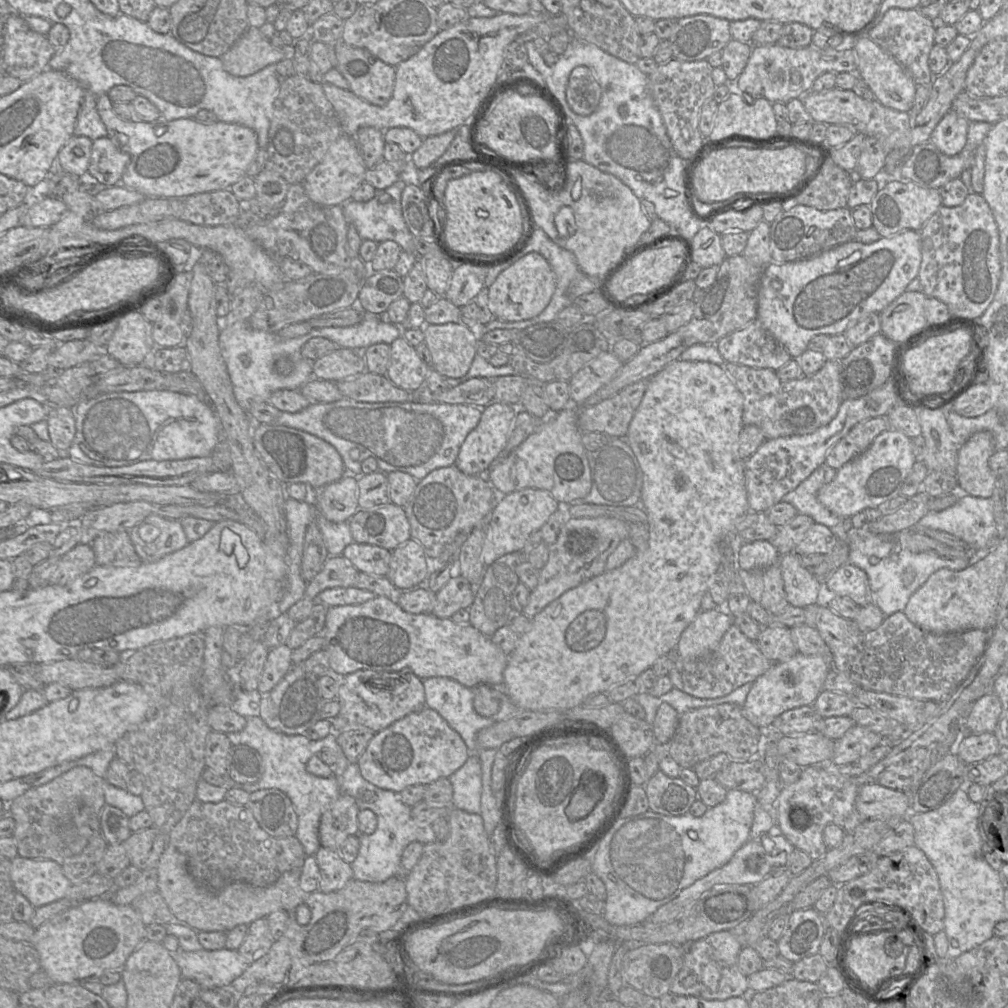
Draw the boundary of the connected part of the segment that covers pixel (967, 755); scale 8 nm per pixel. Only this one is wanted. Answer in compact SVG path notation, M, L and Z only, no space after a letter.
M994 733L966 734L959 739L953 753L965 764L972 764L998 755L1000 748Z

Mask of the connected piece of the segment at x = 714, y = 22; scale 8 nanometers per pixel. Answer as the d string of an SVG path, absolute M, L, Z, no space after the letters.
M709 14L678 19L669 38L673 58L699 61L721 52L732 39L730 22Z

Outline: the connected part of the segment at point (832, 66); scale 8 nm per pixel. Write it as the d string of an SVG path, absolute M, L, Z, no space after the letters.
M777 44L753 46L746 67L732 84L733 90L741 93L763 97L771 103L787 104L792 99L803 98L812 88L814 81L826 72L857 74L857 58L854 49L847 46L835 49L819 49L812 45L802 49L785 48Z

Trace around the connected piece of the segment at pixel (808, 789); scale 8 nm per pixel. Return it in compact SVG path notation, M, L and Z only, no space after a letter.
M832 761L804 767L798 781L781 788L777 824L796 849L806 852L813 861L818 860L828 850L823 839L823 830L828 824L835 824L848 833L863 821L856 809L859 788L855 777L840 774Z

